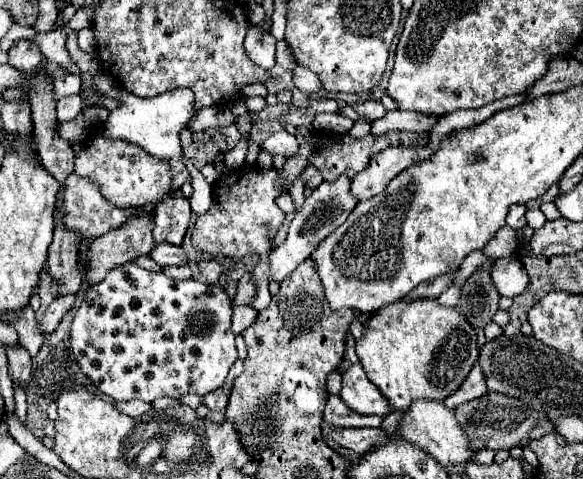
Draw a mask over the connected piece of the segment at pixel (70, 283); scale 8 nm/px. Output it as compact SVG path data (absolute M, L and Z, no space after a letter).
M56 208L54 240L48 250L46 266L50 276L56 282L60 282L58 296L66 296L66 294L76 294L82 284L82 274L76 270L80 238L74 232L68 232L60 220L62 220L62 208Z

